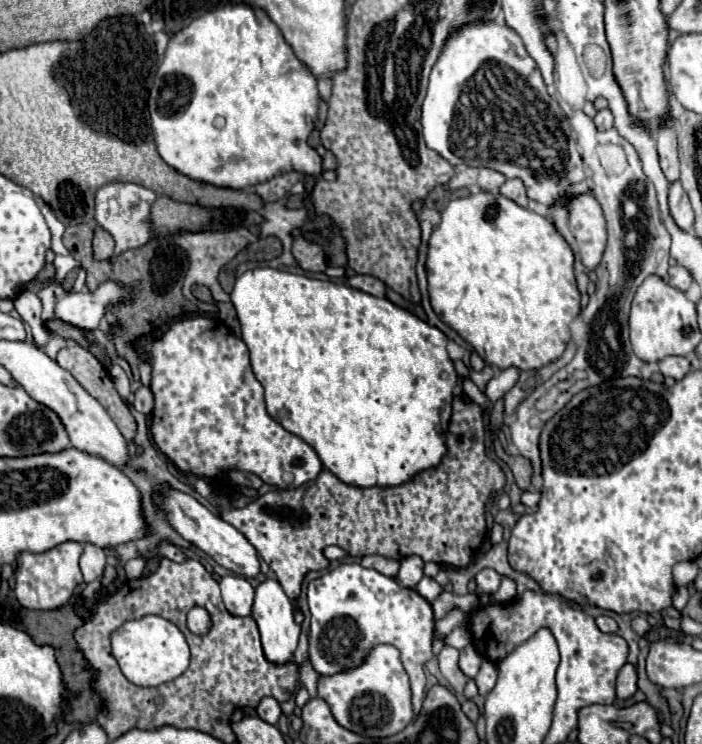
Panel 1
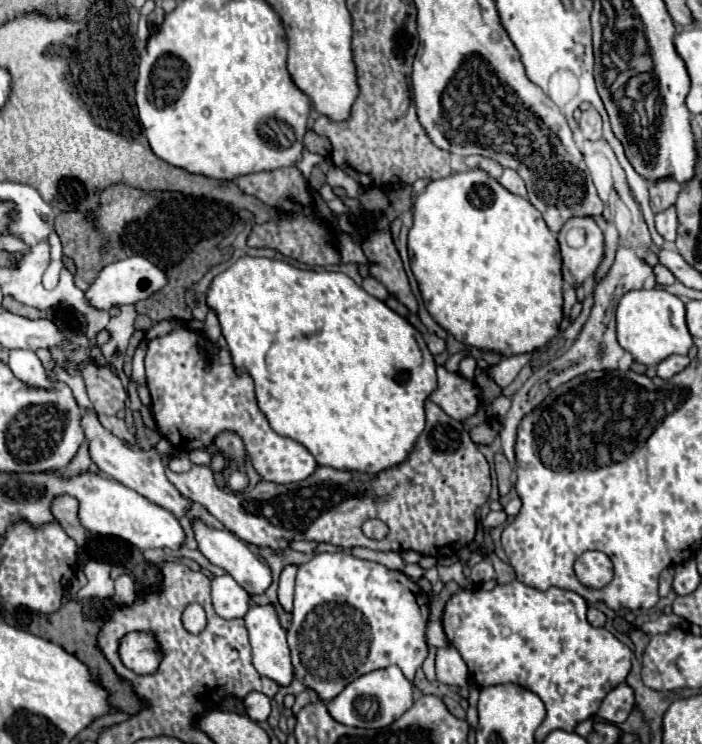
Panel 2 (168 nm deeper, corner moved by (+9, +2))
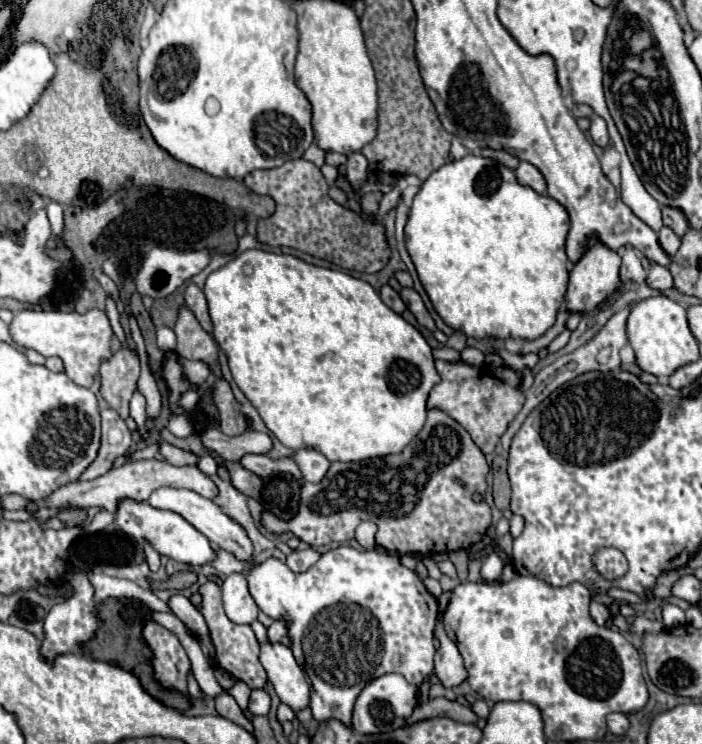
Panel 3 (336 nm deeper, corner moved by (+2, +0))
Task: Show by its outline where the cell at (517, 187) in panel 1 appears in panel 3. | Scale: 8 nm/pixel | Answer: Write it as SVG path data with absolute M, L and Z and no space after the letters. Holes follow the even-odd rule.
M521 162L519 168L515 170L515 174L517 174L517 180L519 180L521 184L533 188L533 190L539 192L539 194L547 194L547 182L545 182L543 174L541 174L533 164Z

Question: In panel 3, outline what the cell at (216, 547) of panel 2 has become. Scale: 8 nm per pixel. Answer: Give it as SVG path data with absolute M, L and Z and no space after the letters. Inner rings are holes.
M339 546L325 552L317 564L299 574L295 574L285 562L269 558L251 568L247 582L257 606L273 620L287 622L293 656L313 684L311 712L317 722L335 718L351 728L353 704L359 692L371 680L387 672L397 672L403 674L407 682L419 686L433 672L433 628L437 622L437 598L427 592L413 570L401 564L397 554L391 556L379 548L359 552L351 546Z

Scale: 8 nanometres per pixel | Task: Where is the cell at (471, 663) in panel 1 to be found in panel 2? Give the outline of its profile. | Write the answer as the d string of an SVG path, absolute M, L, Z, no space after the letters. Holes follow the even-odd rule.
M448 646L440 648L436 654L436 678L450 686L466 686L470 682L468 666L460 658L458 650Z

